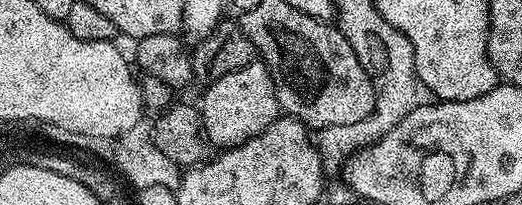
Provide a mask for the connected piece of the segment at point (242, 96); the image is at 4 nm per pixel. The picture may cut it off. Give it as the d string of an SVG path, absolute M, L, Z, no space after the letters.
M262 61L245 65L245 69L237 69L237 73L225 73L217 81L206 84L207 92L201 102L203 116L203 132L207 135L208 144L216 148L236 147L269 129L273 121L280 118L281 108L277 101L275 82L269 69Z

